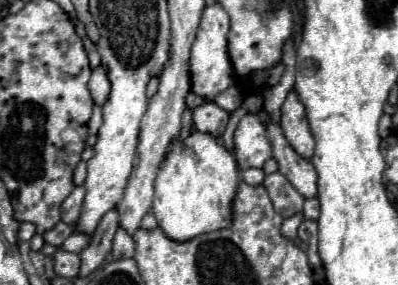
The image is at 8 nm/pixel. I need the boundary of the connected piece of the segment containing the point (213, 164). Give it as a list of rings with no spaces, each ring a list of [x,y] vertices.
[[[191,128],[189,138],[185,138],[183,142],[175,140],[171,144],[169,154],[165,156],[165,160],[159,168],[159,174],[155,178],[155,198],[153,198],[151,212],[157,218],[157,224],[163,230],[163,234],[175,242],[187,242],[205,232],[229,228],[231,218],[233,218],[231,206],[233,206],[233,198],[237,194],[239,180],[241,180],[241,174],[239,174],[235,156],[223,146],[223,142],[213,138],[211,134],[201,134]]]

